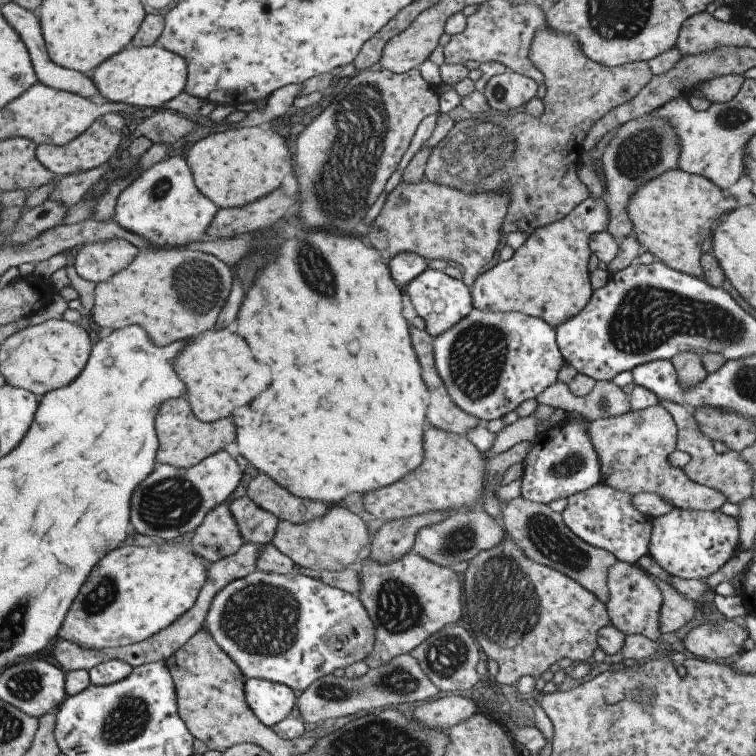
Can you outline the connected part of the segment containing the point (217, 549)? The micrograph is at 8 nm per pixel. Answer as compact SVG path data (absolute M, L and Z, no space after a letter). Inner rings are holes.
M223 503L209 509L191 535L192 552L207 564L235 553L244 542L228 506Z

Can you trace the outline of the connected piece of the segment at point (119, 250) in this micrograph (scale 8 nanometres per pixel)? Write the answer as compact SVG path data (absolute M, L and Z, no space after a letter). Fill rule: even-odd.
M121 237L94 241L81 245L73 258L73 266L83 280L97 284L123 270L138 252L139 248Z

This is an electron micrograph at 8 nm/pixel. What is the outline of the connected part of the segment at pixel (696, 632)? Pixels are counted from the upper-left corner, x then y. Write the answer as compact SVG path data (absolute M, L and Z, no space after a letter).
M724 618L716 625L701 624L684 637L686 652L703 661L725 660L744 651L741 642L748 632Z

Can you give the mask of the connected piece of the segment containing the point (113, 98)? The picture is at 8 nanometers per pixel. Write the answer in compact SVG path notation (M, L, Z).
M158 44L135 48L127 46L98 64L88 77L97 92L109 102L123 102L133 106L149 106L155 110L164 108L165 102L183 91L186 81L185 60Z

